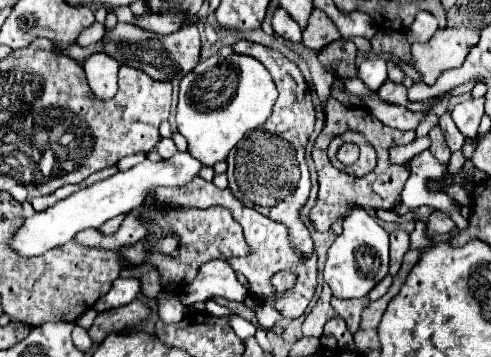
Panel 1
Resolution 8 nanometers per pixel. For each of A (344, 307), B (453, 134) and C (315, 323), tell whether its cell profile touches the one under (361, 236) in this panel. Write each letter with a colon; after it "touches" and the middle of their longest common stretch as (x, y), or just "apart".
A: touches (349, 298)
B: apart
C: touches (329, 287)

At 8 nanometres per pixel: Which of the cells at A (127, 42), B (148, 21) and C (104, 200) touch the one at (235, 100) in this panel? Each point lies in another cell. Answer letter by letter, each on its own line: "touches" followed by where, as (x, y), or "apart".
A: touches (191, 69)
B: apart
C: touches (195, 157)

